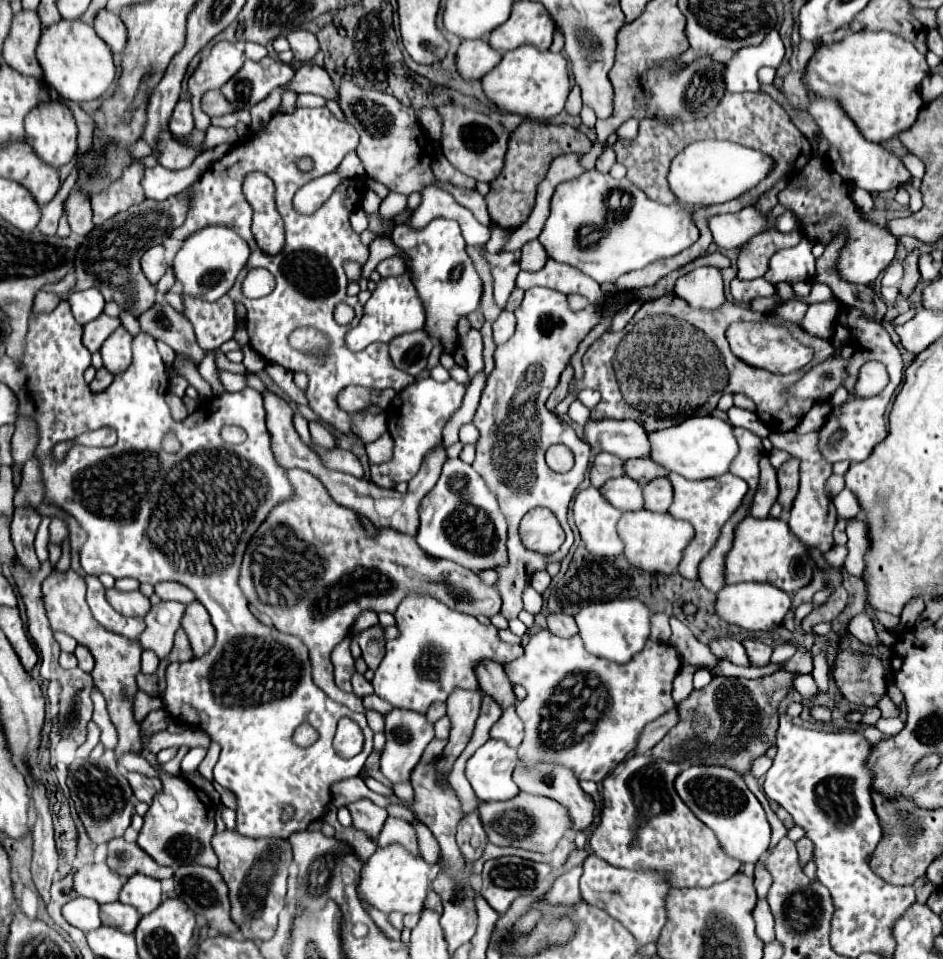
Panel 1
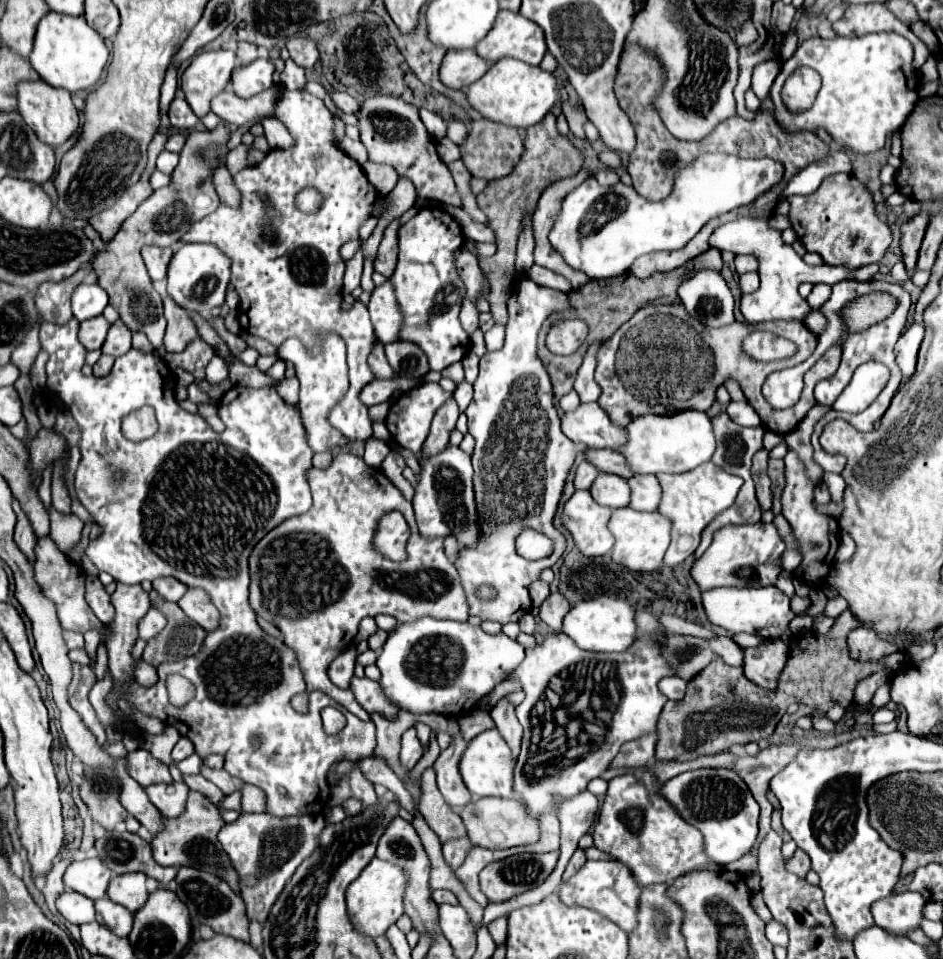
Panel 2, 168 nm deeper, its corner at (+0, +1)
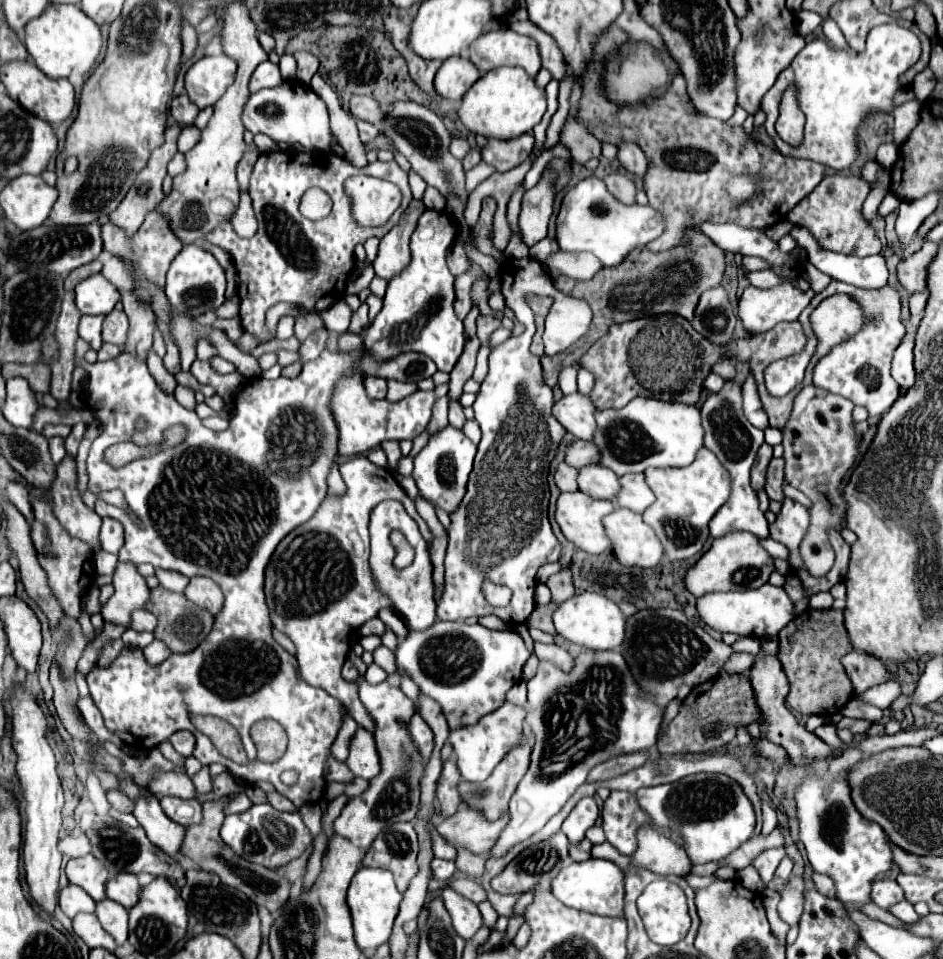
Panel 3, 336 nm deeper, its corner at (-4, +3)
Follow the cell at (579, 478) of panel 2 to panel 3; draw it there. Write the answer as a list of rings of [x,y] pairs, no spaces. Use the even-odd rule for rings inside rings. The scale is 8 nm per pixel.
[[[560,464],[556,470],[556,486],[560,488],[560,492],[576,492],[578,490],[578,468],[572,468],[568,464]]]

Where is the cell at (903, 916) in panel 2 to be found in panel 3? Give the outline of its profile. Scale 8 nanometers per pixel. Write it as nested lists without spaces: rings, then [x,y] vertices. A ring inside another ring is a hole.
[[[876,880],[870,896],[872,896],[872,902],[884,910],[888,910],[888,906],[894,906],[894,904],[906,900],[906,896],[896,880]]]

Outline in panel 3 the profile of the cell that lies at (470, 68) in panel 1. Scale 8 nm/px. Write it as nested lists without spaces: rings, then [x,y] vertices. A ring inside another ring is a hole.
[[[454,56],[440,66],[434,86],[438,94],[442,94],[444,98],[460,100],[478,78],[480,78],[480,72],[468,58]]]

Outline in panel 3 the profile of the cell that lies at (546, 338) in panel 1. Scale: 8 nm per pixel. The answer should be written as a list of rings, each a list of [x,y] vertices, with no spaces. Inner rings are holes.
[[[508,258],[504,270],[500,278],[506,306],[514,310],[526,330],[492,350],[490,370],[472,406],[482,428],[482,440],[468,480],[468,492],[460,508],[450,516],[452,526],[444,560],[444,594],[436,610],[438,620],[462,622],[468,616],[496,614],[510,626],[526,622],[534,610],[536,570],[542,564],[556,562],[562,552],[548,522],[548,470],[566,430],[552,416],[552,388],[544,384],[540,358],[530,352],[534,312],[528,304],[528,296],[552,296],[554,284],[544,266],[534,258]],[[484,578],[512,590],[512,602],[506,608],[486,604],[480,590]]]

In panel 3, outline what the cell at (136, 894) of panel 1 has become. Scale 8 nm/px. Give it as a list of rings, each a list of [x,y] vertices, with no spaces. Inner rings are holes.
[[[122,872],[116,874],[112,880],[106,882],[106,896],[118,904],[122,904],[124,908],[132,908],[134,904],[138,904],[142,886],[138,882],[138,878],[134,874]]]

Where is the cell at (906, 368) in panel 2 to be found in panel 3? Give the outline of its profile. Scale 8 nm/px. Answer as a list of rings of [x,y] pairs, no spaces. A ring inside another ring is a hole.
[[[904,336],[902,344],[896,348],[892,358],[892,376],[902,390],[908,390],[914,384],[914,336]]]

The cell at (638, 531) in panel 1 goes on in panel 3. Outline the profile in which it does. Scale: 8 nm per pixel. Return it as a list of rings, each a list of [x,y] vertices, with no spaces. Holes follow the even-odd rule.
[[[616,508],[602,522],[608,538],[612,540],[612,552],[620,564],[654,568],[660,562],[664,554],[662,542],[644,522],[642,514]]]

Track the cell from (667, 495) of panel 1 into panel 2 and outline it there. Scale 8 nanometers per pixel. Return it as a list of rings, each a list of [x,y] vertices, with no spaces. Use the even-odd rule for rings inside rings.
[[[632,476],[628,480],[630,486],[630,508],[642,512],[654,512],[660,504],[662,488],[656,476]]]

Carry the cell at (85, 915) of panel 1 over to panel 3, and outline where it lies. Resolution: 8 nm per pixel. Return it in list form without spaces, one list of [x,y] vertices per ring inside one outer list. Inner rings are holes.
[[[68,884],[64,890],[60,890],[60,908],[68,918],[74,918],[80,912],[94,912],[94,900],[74,884]]]

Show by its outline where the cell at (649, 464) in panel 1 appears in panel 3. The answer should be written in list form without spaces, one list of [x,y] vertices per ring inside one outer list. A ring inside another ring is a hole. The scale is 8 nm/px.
[[[576,440],[566,452],[566,464],[574,468],[582,468],[588,464],[600,464],[598,458],[602,456],[598,454],[598,448],[594,446],[594,442],[584,442],[584,440]]]

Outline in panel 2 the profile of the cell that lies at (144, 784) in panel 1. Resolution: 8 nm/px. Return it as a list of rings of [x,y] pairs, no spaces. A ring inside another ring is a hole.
[[[180,782],[172,784],[154,784],[154,788],[146,788],[150,802],[164,814],[164,816],[180,816],[186,810],[188,786]]]

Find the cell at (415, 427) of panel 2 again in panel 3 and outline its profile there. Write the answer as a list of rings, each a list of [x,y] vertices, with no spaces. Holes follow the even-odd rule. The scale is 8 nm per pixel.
[[[350,370],[348,376],[340,378],[328,410],[334,416],[334,422],[338,426],[338,454],[342,456],[354,456],[362,454],[374,446],[378,446],[384,440],[414,440],[418,434],[422,434],[432,418],[432,406],[436,402],[434,390],[418,390],[400,402],[388,402],[388,400],[372,400],[368,398],[364,390],[364,382],[360,374]]]

